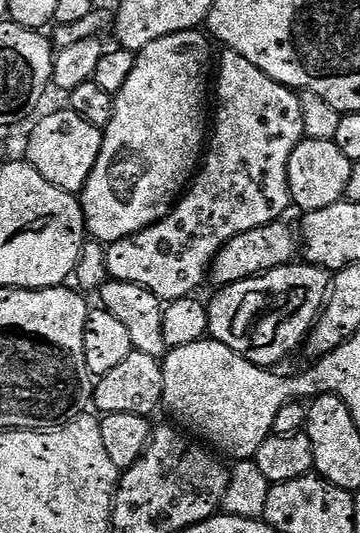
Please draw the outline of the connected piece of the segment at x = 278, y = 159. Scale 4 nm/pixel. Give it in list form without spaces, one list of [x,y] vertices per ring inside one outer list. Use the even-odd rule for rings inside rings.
[[[232,51],[222,52],[220,54],[219,64],[215,69],[215,101],[217,97],[217,126],[212,126],[211,136],[207,141],[207,148],[203,153],[203,160],[200,162],[199,168],[192,178],[191,184],[186,188],[185,192],[180,194],[179,200],[174,205],[173,210],[159,223],[155,223],[151,227],[147,227],[143,231],[139,231],[135,235],[131,235],[127,239],[119,239],[112,242],[106,248],[107,271],[110,278],[114,281],[122,281],[123,283],[135,283],[139,287],[147,287],[147,291],[151,291],[157,296],[162,303],[168,303],[175,299],[183,299],[184,297],[192,297],[198,291],[204,281],[210,276],[213,268],[213,261],[217,257],[218,251],[228,243],[231,239],[235,239],[237,235],[243,235],[243,231],[255,231],[255,227],[263,227],[270,225],[272,221],[280,221],[286,215],[285,212],[291,209],[291,198],[289,195],[289,175],[288,167],[291,163],[291,153],[295,151],[295,147],[299,147],[301,141],[304,141],[305,128],[303,127],[303,107],[301,106],[300,96],[294,90],[288,89],[286,85],[279,84],[275,79],[271,79],[263,71],[259,71],[259,67],[255,67],[255,63],[250,63],[247,59],[243,59],[243,55]]]

